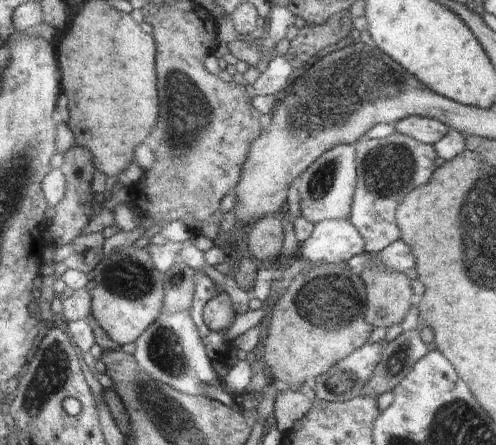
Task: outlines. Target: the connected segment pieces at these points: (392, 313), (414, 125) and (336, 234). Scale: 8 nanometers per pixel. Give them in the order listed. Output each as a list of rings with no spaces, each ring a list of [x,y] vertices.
[[[375,263],[372,269],[367,267],[362,270],[361,275],[364,284],[367,284],[367,320],[373,327],[394,327],[417,302],[416,294],[410,286],[411,280],[404,273],[386,269],[383,265]]]
[[[418,115],[400,119],[398,123],[393,123],[392,126],[399,133],[404,133],[414,140],[429,145],[436,144],[449,130],[449,126],[439,120]]]
[[[323,220],[323,222],[318,223],[313,228],[313,233],[299,245],[296,258],[292,260],[292,263],[300,260],[303,262],[304,266],[306,265],[306,262],[308,262],[308,265],[346,264],[347,260],[350,260],[352,256],[362,254],[362,251],[364,250],[363,238],[349,220]]]

